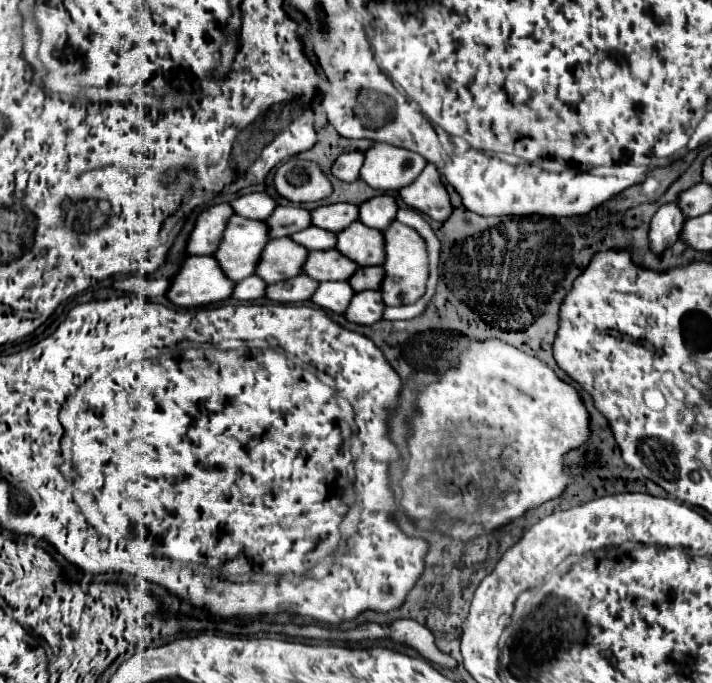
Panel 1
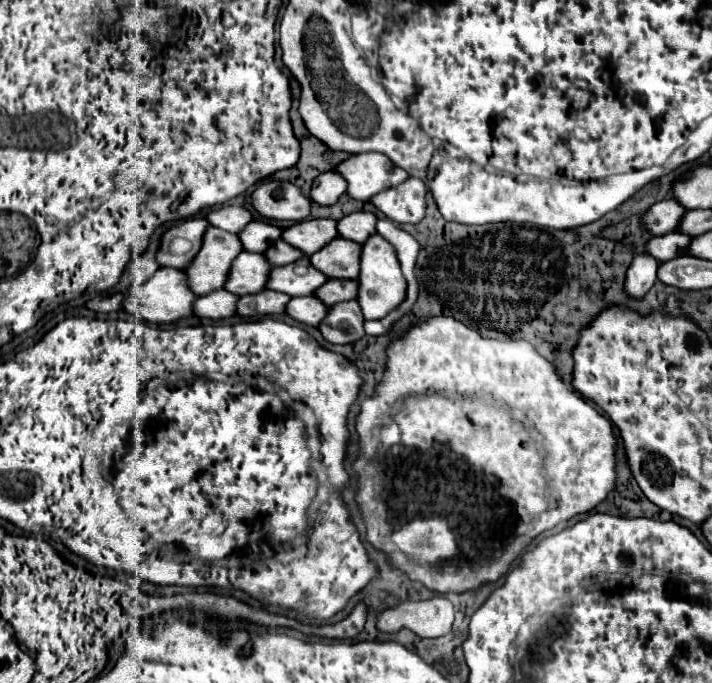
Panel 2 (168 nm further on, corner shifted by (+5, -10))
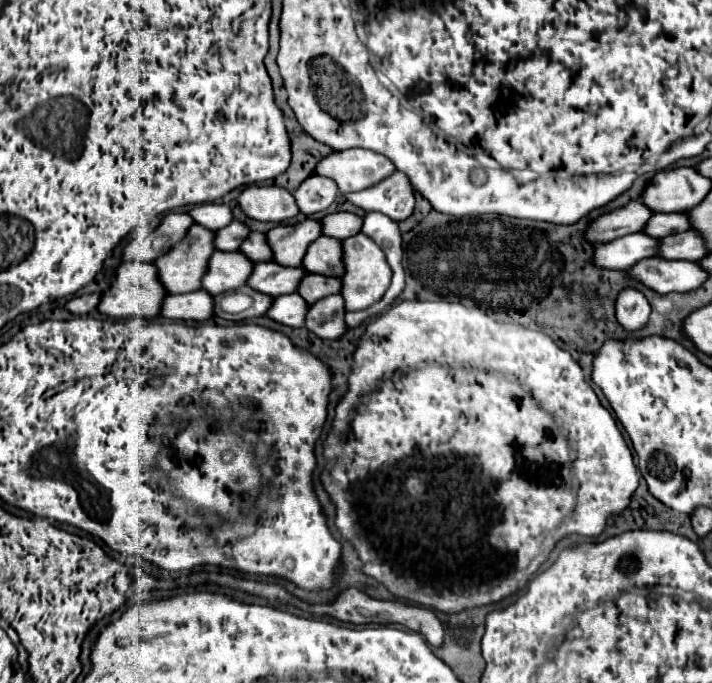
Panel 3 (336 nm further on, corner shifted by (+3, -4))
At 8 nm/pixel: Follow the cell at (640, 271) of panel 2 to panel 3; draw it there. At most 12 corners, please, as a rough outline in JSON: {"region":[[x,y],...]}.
{"region":[[639,290],[617,298],[617,322],[637,332],[649,322],[651,306]]}

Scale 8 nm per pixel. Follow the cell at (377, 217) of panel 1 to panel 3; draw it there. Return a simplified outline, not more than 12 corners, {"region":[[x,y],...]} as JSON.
{"region":[[349,212],[327,214],[323,236],[345,240],[361,230],[361,218]]}

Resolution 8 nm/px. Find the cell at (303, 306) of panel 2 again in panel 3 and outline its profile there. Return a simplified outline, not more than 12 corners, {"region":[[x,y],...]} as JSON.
{"region":[[299,294],[273,298],[267,316],[301,328],[309,304]]}

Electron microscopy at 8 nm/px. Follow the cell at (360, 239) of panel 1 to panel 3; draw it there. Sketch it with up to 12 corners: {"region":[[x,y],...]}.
{"region":[[317,238],[303,258],[311,274],[343,274],[341,242]]}

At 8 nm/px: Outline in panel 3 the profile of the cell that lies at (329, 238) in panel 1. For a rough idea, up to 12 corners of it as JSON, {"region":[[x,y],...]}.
{"region":[[249,232],[239,252],[253,264],[271,260],[265,234]]}

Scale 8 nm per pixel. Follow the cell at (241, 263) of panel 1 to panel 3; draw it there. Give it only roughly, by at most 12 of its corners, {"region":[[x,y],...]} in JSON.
{"region":[[191,226],[153,264],[167,294],[195,292],[213,232]]}

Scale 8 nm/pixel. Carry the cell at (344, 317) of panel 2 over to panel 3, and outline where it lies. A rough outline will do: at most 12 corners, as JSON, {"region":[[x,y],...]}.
{"region":[[341,296],[309,306],[305,328],[319,338],[347,330]]}

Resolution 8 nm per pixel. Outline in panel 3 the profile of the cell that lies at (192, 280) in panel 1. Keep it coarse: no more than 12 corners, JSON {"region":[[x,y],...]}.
{"region":[[121,262],[97,310],[153,318],[165,290],[153,264]]}

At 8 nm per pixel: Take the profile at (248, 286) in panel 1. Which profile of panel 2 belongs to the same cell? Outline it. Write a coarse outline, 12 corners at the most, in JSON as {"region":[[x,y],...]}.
{"region":[[233,292],[199,296],[193,312],[221,320],[235,314],[239,296]]}

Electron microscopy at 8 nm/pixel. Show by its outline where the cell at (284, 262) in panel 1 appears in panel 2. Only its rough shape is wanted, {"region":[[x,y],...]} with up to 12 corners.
{"region":[[241,252],[227,280],[238,296],[267,288],[273,266],[263,254]]}

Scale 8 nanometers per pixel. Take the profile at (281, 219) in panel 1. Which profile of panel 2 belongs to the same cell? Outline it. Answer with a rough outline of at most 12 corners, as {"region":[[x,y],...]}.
{"region":[[253,220],[239,232],[247,252],[265,252],[283,228]]}

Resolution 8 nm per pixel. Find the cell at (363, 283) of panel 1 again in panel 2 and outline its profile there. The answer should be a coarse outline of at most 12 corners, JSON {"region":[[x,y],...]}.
{"region":[[327,280],[315,296],[333,306],[355,300],[357,280]]}

